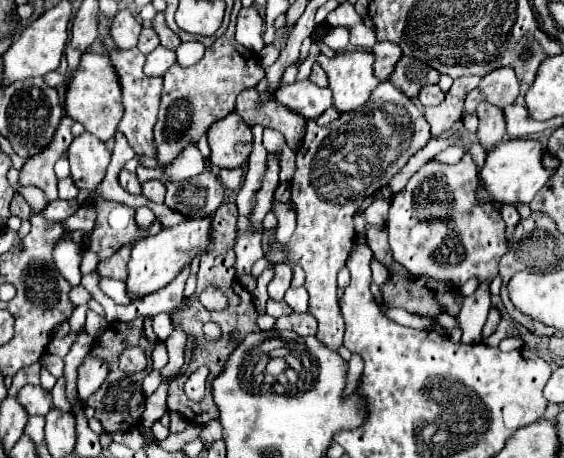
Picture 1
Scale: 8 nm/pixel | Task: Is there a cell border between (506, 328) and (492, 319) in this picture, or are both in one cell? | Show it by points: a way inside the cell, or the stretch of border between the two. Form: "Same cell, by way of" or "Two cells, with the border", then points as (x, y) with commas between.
Two cells, with the border (483, 339), (490, 337), (490, 335), (493, 335), (496, 332), (498, 323), (501, 321), (501, 318)

